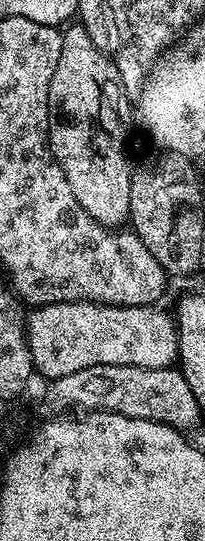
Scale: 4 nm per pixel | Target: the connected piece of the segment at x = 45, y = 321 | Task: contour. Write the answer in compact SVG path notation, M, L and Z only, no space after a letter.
M92 301L59 303L34 308L27 317L27 340L33 350L33 364L38 374L56 379L83 367L130 365L148 369L168 369L179 357L179 330L172 312L155 305L95 305Z

